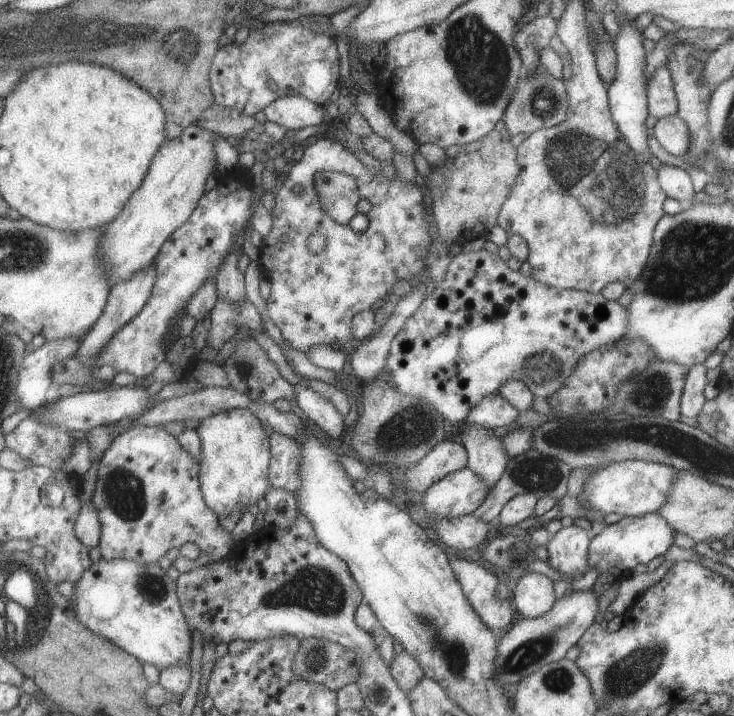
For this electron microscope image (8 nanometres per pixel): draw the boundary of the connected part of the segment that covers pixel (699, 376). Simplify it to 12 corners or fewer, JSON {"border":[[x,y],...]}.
{"border":[[703,363],[688,367],[680,414],[695,417],[706,401]]}

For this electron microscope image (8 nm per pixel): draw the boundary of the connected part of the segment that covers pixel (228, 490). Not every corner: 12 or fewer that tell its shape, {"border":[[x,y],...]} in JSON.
{"border":[[251,409],[207,417],[200,479],[219,516],[253,512],[272,440]]}

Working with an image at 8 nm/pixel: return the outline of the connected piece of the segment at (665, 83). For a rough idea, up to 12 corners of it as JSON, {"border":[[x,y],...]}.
{"border":[[665,65],[646,82],[648,114],[656,119],[677,112]]}

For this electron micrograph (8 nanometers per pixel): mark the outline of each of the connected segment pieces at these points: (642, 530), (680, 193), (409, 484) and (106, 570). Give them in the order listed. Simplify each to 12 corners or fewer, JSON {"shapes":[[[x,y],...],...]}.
{"shapes":[[[657,512],[621,517],[590,539],[588,570],[621,580],[673,544]],[[661,163],[659,188],[682,203],[695,194],[685,169]],[[439,441],[403,470],[404,490],[424,492],[465,466],[462,444]],[[101,557],[70,604],[160,671],[192,630],[161,565]]]}

